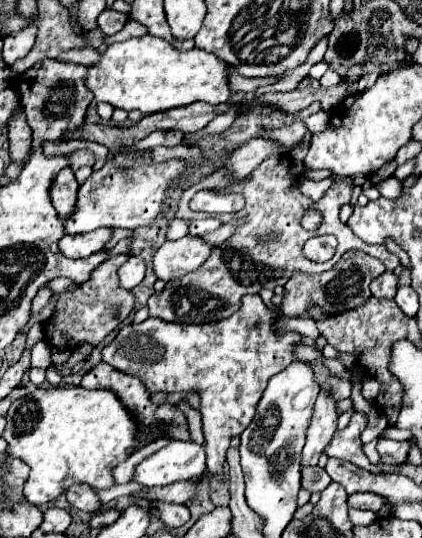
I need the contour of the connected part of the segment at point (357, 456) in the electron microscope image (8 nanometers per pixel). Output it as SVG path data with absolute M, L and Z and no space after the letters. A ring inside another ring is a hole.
M353 413L349 425L345 429L341 429L341 431L339 429L335 431L333 439L325 447L325 453L327 453L327 457L337 457L337 459L349 461L349 463L353 463L353 465L357 465L361 469L367 469L367 471L371 471L375 475L381 475L383 471L379 467L371 465L369 459L365 457L363 449L361 449L363 443L359 439L359 435L365 429L365 425L367 425L367 417L361 415L361 413Z

